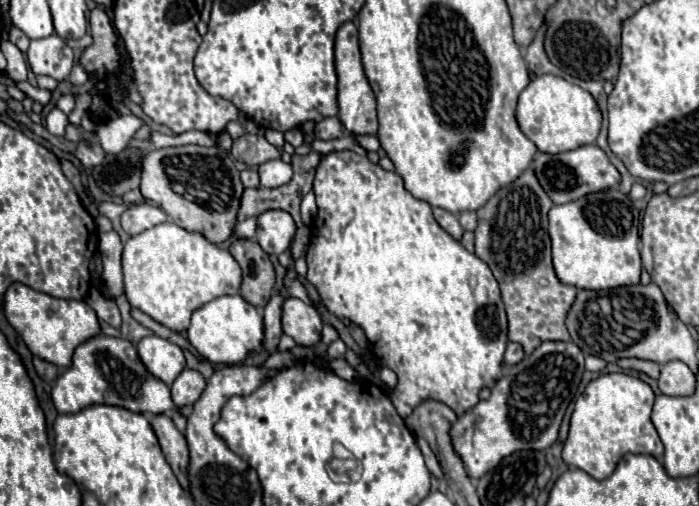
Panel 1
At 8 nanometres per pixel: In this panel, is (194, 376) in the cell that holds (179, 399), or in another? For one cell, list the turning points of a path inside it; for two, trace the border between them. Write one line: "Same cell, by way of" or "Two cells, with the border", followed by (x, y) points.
Same cell, by way of (180, 384)

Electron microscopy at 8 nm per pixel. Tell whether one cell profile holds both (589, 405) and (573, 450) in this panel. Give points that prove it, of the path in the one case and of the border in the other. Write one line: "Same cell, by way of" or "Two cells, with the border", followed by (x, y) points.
Same cell, by way of (574, 428)

